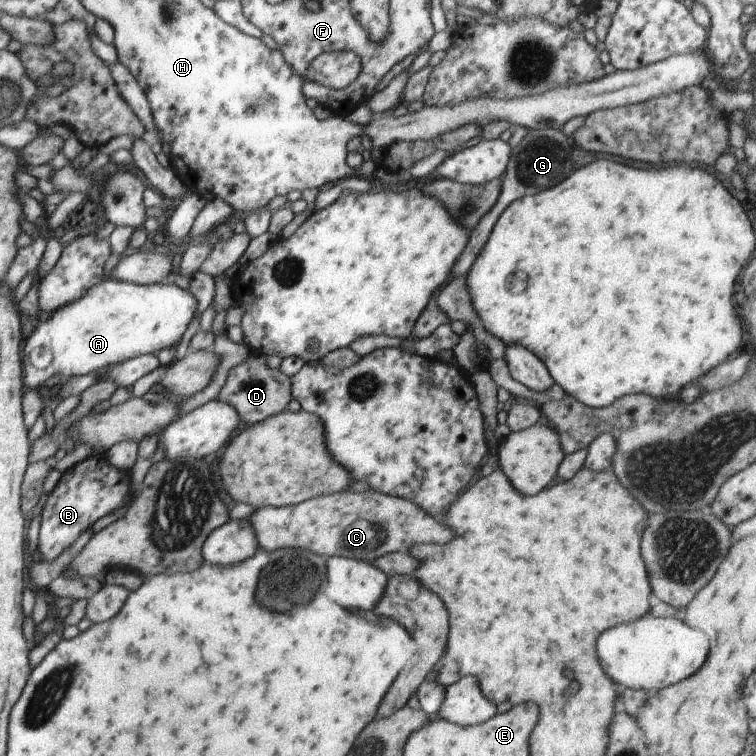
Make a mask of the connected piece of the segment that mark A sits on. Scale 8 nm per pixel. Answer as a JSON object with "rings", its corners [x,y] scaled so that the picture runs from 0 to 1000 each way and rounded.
{"rings":[[[138,368],[135,376],[116,381],[116,386],[82,407],[69,418],[54,419],[33,458],[33,507],[40,516],[57,509],[69,497],[82,497],[83,504],[95,497],[127,493],[140,484],[148,484],[181,471],[204,471],[218,460],[235,456],[250,429],[261,417],[262,397],[249,384],[226,372],[200,377],[181,377],[156,369]]]}

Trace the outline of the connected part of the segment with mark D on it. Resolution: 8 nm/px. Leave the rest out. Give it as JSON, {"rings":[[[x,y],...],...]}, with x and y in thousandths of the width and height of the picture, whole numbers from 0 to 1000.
{"rings":[[[333,467],[331,474],[320,481],[304,488],[299,501],[299,511],[288,522],[288,529],[303,534],[315,545],[317,556],[325,562],[347,558],[356,550],[370,548],[388,528],[385,521],[385,503],[370,488],[357,487],[352,481],[353,470]]]}

